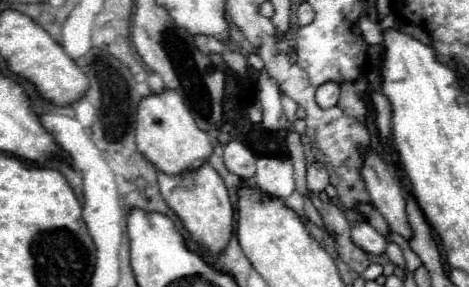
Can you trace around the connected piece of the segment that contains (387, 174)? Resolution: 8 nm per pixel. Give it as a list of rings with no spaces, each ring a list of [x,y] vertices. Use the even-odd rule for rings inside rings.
[[[368,152],[364,156],[362,176],[366,188],[370,192],[372,204],[384,216],[390,230],[404,236],[406,240],[412,238],[412,228],[408,224],[404,190],[394,174],[394,168],[388,166],[376,152]]]

